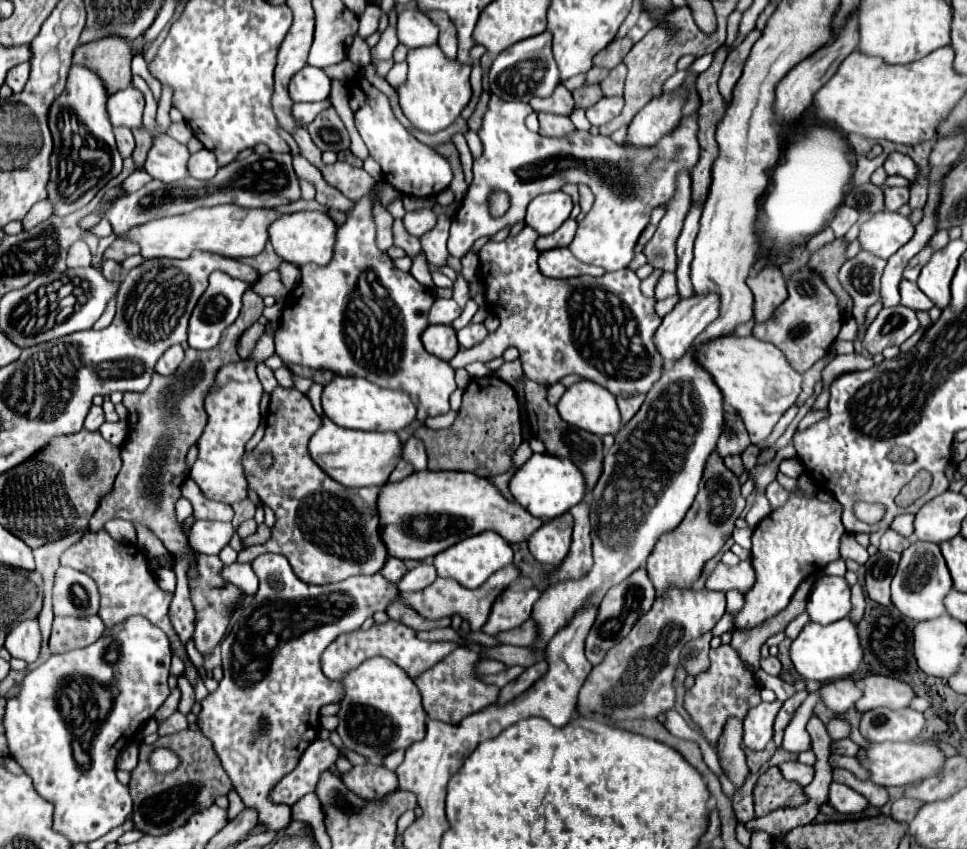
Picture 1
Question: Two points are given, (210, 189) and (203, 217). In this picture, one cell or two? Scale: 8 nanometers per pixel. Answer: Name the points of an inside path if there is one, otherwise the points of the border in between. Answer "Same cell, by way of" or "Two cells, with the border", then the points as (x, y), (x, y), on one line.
Two cells, with the border (125, 232), (157, 218), (189, 213), (198, 207), (234, 204), (241, 208), (273, 208)

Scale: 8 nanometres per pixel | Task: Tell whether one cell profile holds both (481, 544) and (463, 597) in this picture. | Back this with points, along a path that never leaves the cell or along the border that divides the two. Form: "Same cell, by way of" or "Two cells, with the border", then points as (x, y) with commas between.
Two cells, with the border (438, 577), (453, 579), (465, 588), (475, 589), (481, 587), (481, 584), (484, 584), (489, 579), (489, 576), (498, 572), (501, 568), (514, 564)

